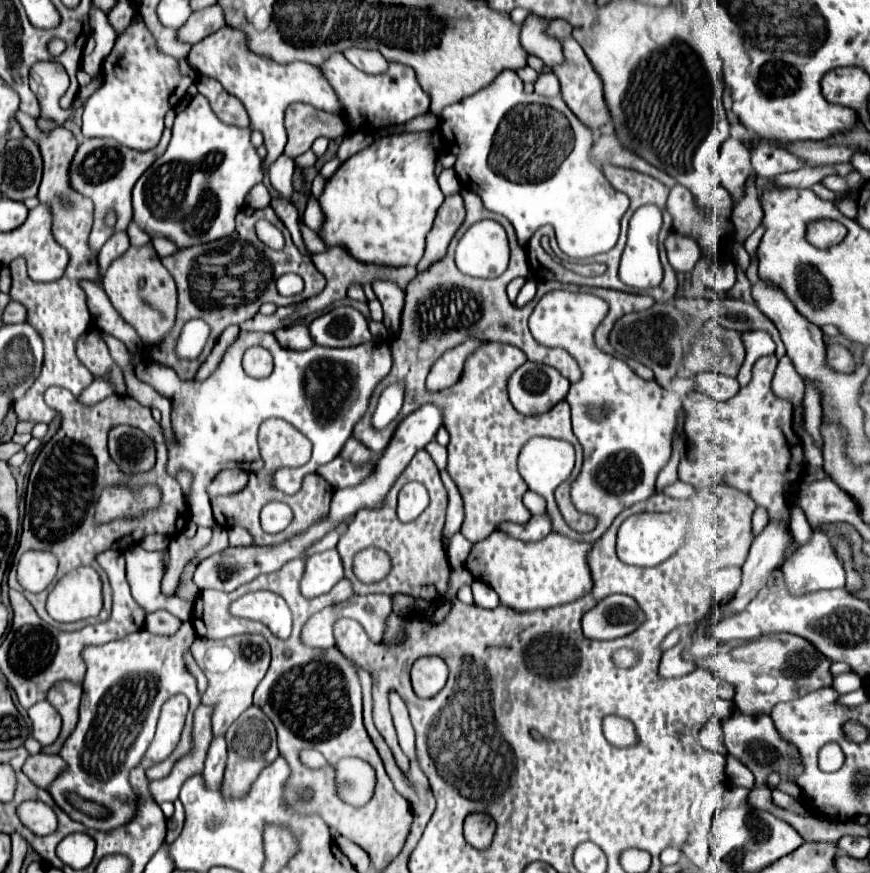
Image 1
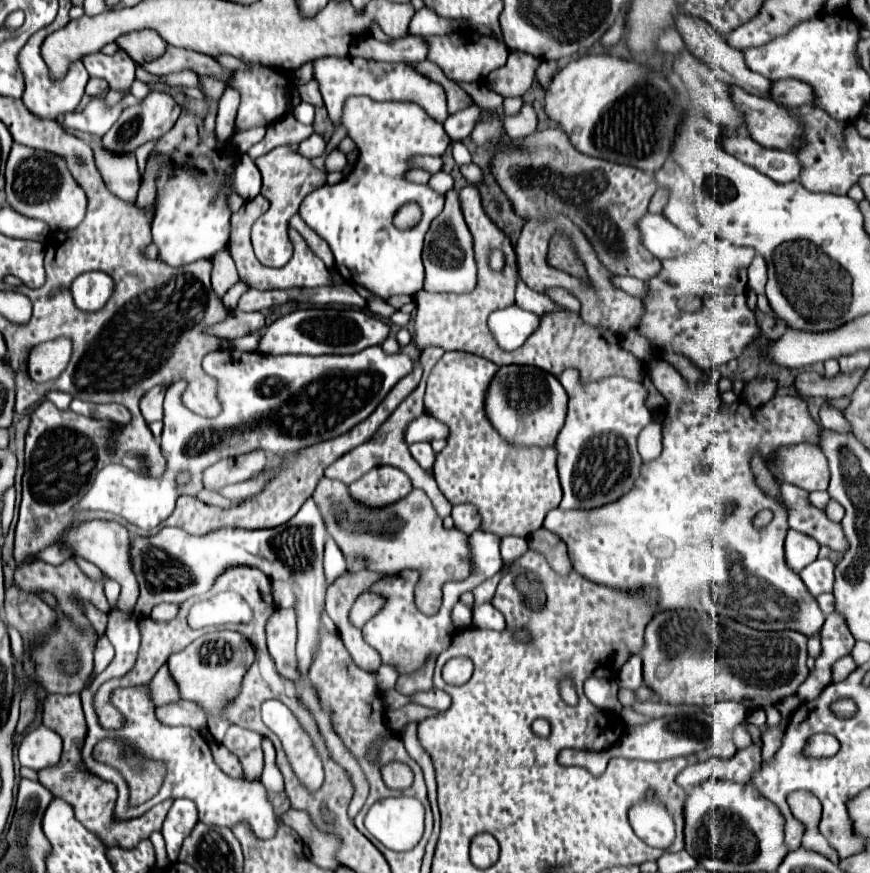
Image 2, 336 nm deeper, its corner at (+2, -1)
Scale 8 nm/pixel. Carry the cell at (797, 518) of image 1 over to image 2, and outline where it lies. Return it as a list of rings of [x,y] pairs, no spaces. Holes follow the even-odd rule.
[[[818,559],[800,573],[800,579],[814,597],[820,593],[830,593],[834,585],[834,563],[828,559]]]

